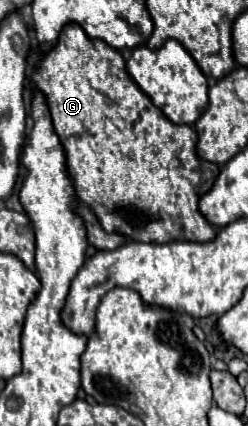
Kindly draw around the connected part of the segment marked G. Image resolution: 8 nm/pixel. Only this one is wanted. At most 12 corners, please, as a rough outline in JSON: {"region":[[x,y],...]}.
{"region":[[72,22],[32,46],[74,194],[108,234],[208,242],[218,168]]}

